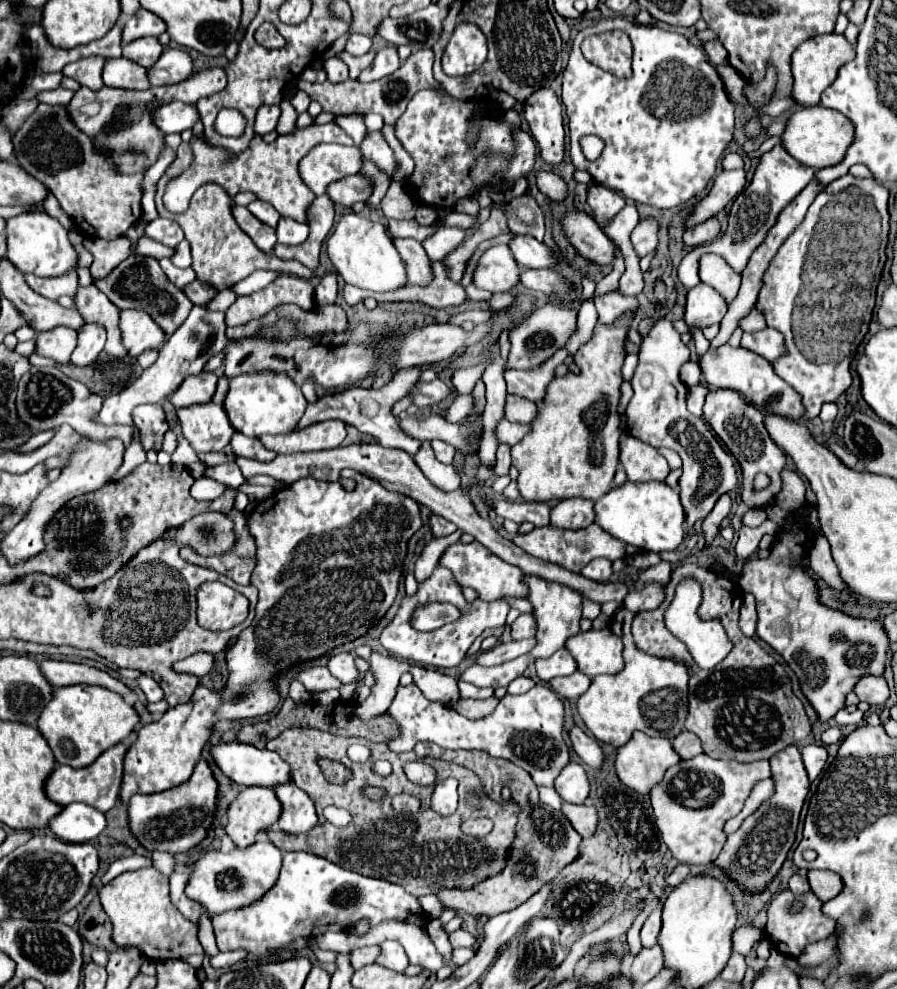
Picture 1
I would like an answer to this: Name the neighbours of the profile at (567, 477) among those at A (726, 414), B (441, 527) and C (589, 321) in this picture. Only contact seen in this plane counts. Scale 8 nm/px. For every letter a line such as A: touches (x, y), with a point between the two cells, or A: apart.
A: apart
B: apart
C: touches (587, 340)

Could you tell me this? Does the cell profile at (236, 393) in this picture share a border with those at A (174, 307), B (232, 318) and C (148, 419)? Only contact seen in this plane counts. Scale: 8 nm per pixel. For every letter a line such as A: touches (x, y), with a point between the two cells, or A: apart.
A: apart
B: apart
C: apart

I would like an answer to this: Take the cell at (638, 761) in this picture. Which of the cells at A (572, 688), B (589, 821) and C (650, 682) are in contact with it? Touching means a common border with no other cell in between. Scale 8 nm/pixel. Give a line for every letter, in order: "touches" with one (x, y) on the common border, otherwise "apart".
A: apart
B: apart
C: touches (646, 734)

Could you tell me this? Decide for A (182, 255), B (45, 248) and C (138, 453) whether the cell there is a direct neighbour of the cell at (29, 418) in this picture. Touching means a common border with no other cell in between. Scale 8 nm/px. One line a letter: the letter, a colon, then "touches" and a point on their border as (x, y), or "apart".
A: apart
B: apart
C: touches (131, 439)

